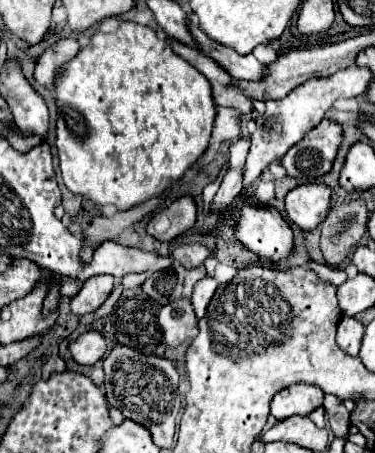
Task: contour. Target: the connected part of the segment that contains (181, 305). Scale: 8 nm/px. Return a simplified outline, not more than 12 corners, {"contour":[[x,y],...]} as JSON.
{"contour":[[188,299],[160,309],[158,323],[168,345],[178,347],[196,329]]}

